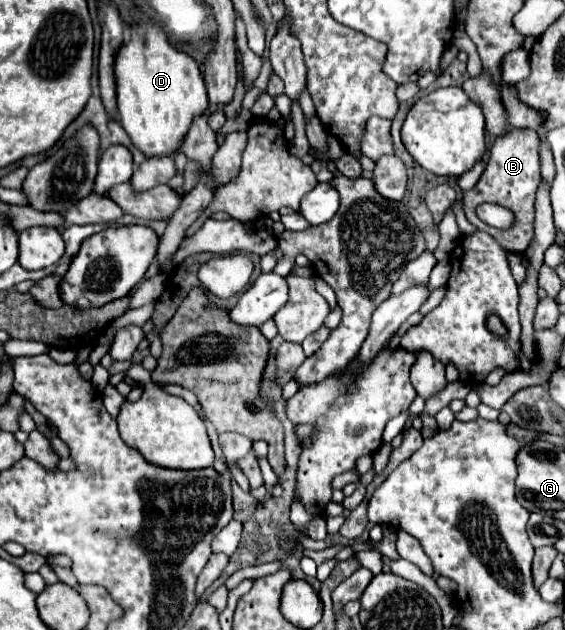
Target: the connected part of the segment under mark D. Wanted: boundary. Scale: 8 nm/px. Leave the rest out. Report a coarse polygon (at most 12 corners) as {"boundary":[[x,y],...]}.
{"boundary":[[153,19],[115,53],[119,121],[173,155],[209,107],[199,63]]}

